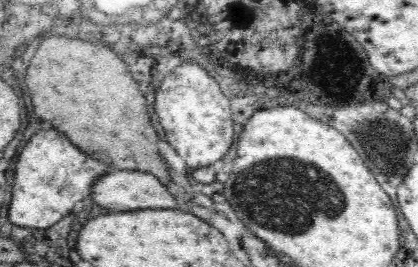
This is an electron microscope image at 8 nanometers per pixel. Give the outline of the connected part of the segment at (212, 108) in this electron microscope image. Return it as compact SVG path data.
M183 63L173 69L157 91L155 112L167 142L187 162L189 171L220 163L235 139L229 99L209 73L197 63Z

